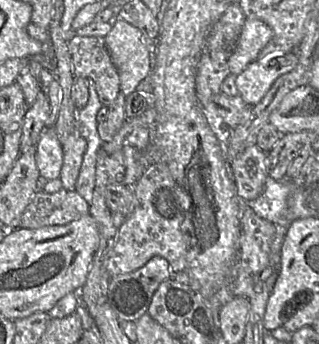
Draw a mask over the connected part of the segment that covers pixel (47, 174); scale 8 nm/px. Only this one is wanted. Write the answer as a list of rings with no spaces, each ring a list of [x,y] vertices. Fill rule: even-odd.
[[[44,128],[36,145],[36,163],[46,180],[60,178],[64,153],[54,128]]]

